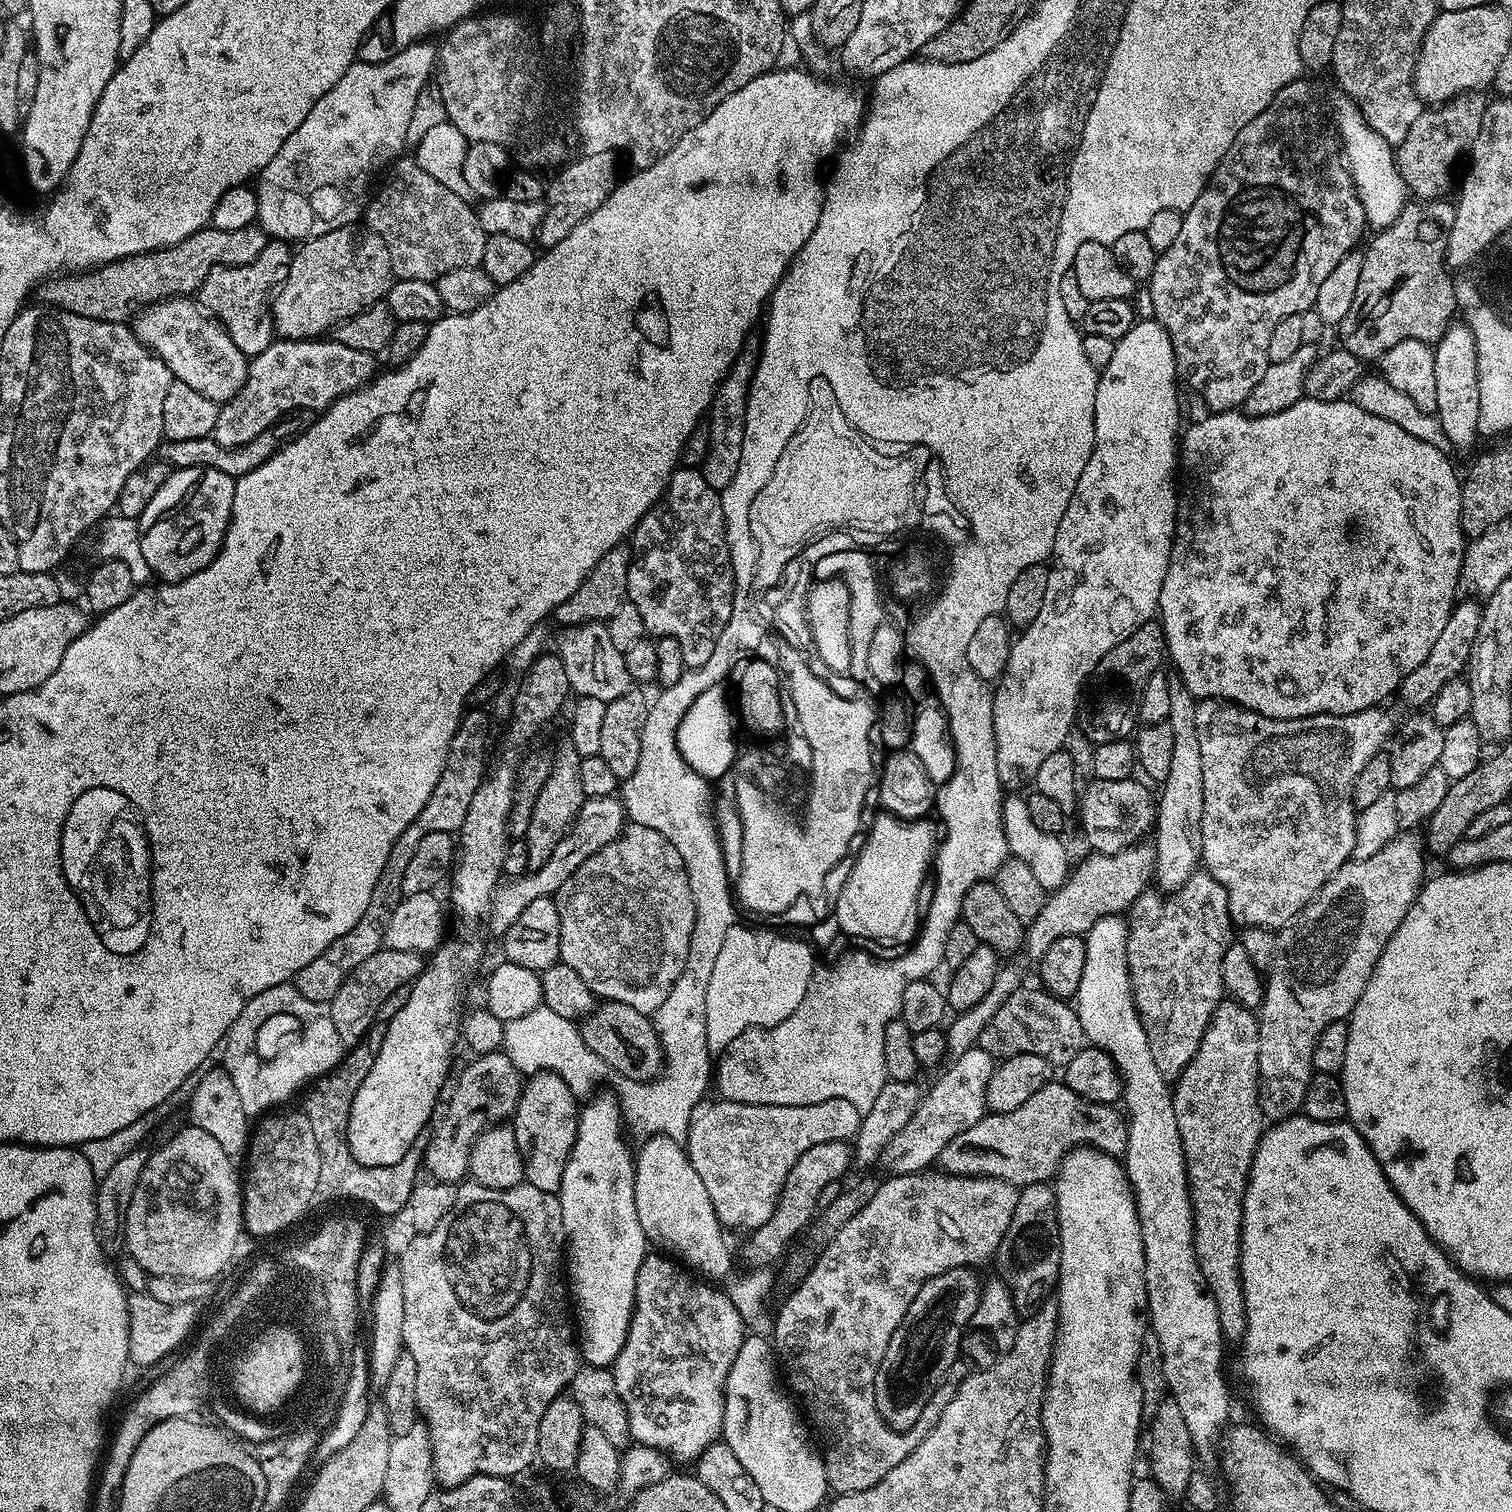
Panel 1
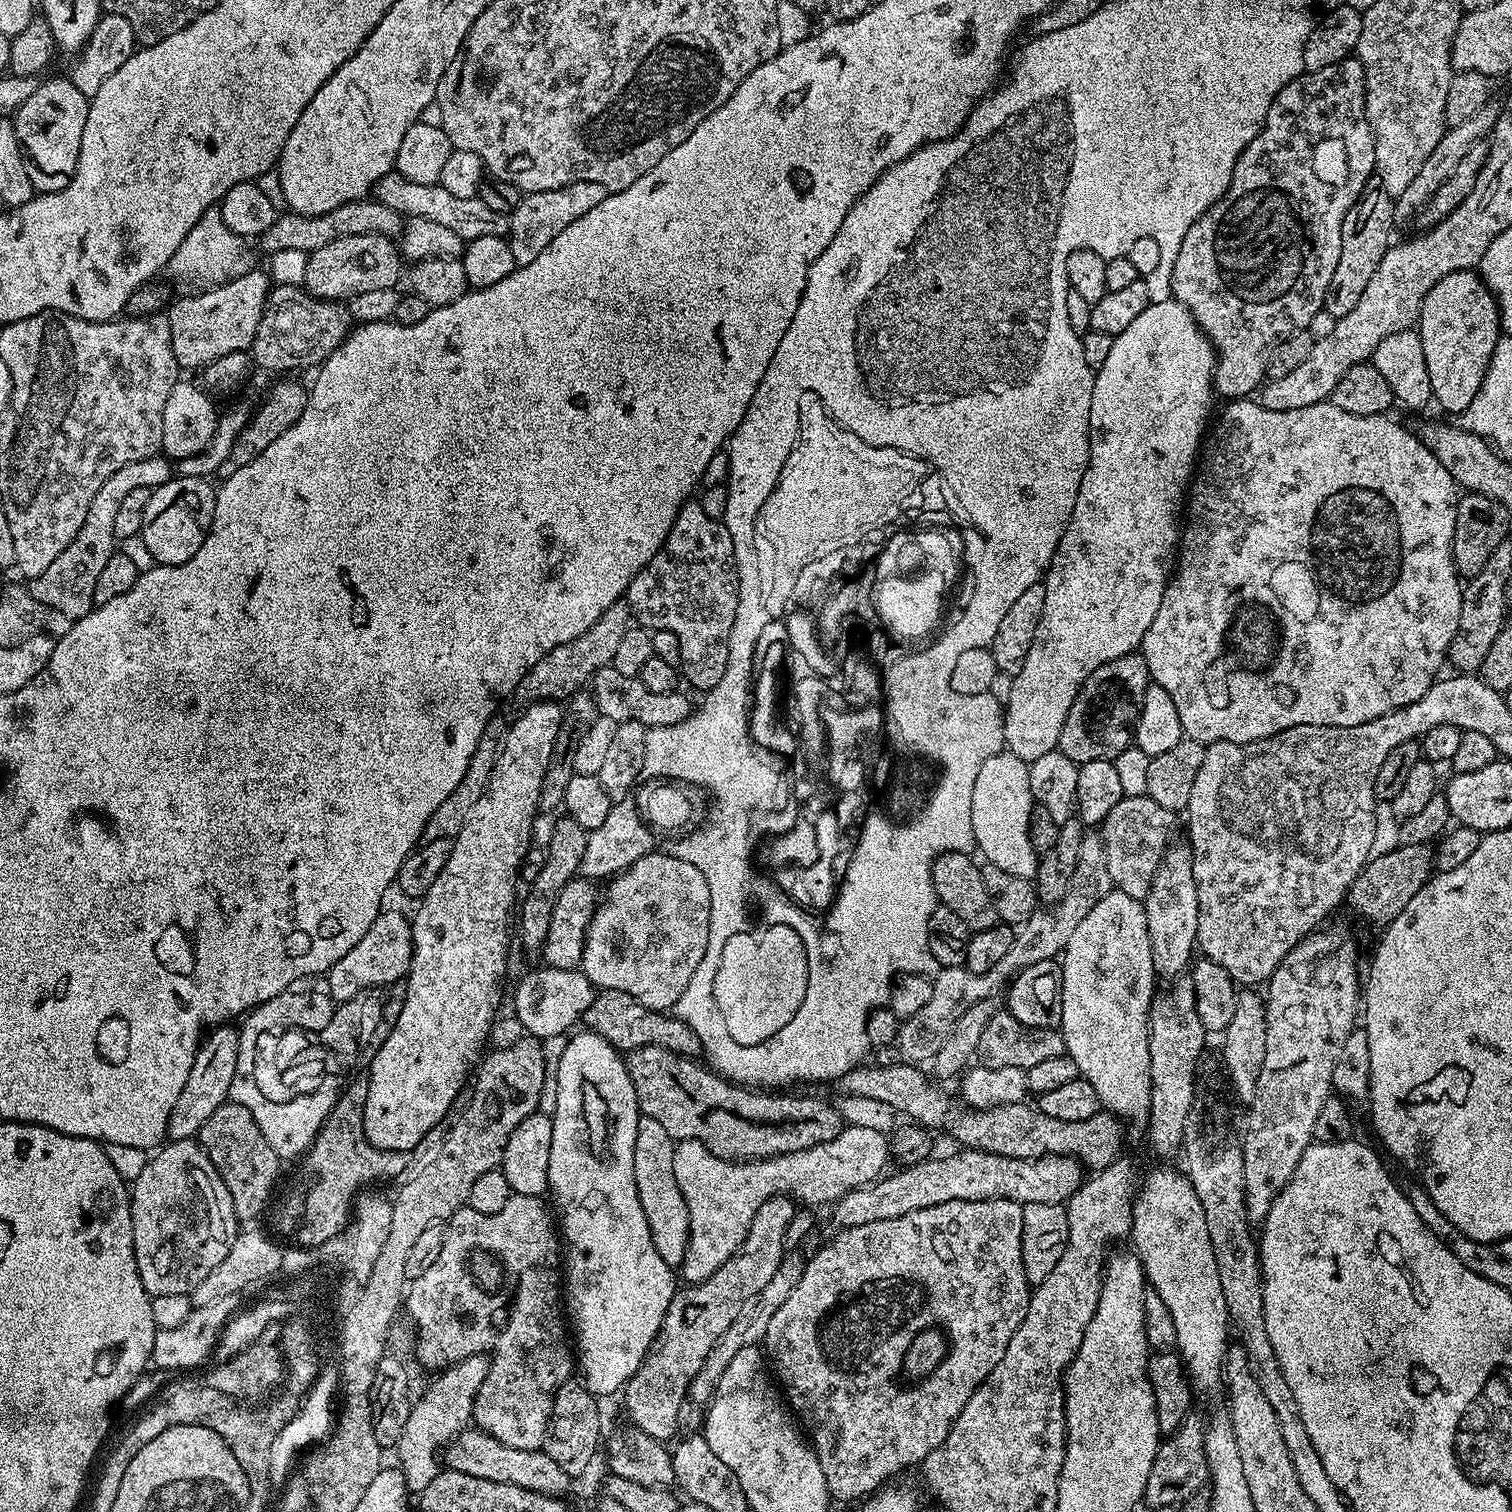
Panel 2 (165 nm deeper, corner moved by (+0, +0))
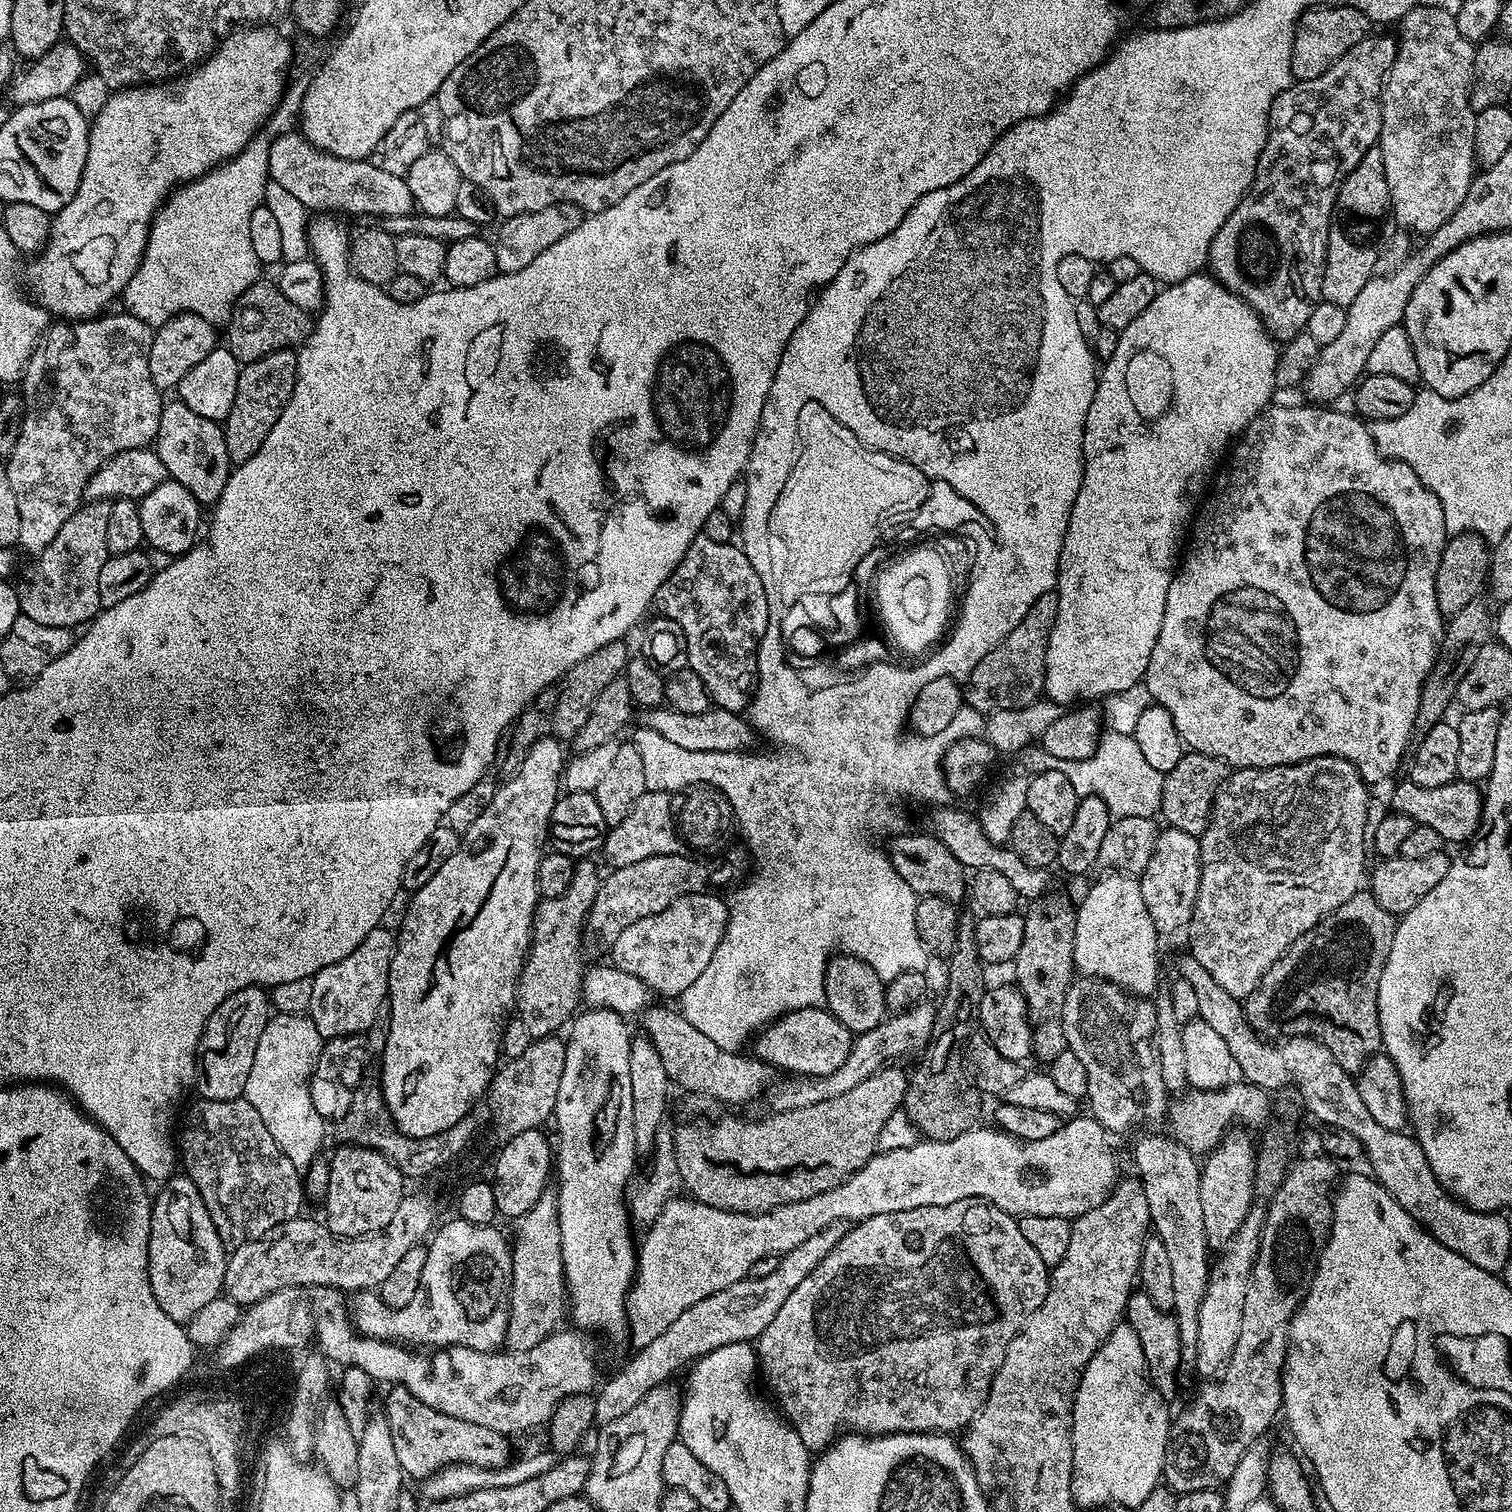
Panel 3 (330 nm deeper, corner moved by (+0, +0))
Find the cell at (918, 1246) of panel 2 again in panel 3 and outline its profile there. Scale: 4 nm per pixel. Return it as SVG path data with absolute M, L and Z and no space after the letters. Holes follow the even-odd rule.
M966 1198L950 1202L946 1206L922 1206L914 1210L902 1210L890 1214L878 1214L853 1223L844 1237L822 1258L820 1265L790 1293L770 1324L755 1341L758 1372L768 1383L770 1391L776 1395L775 1403L789 1424L796 1429L798 1438L808 1448L809 1453L819 1454L837 1439L840 1424L852 1434L865 1436L888 1436L891 1432L935 1432L956 1434L968 1427L968 1423L982 1410L992 1379L1006 1358L1010 1342L1020 1333L1020 1327L1042 1306L1048 1289L1050 1269L1038 1258L1034 1246L1026 1242L1017 1217L1004 1212L985 1200Z

